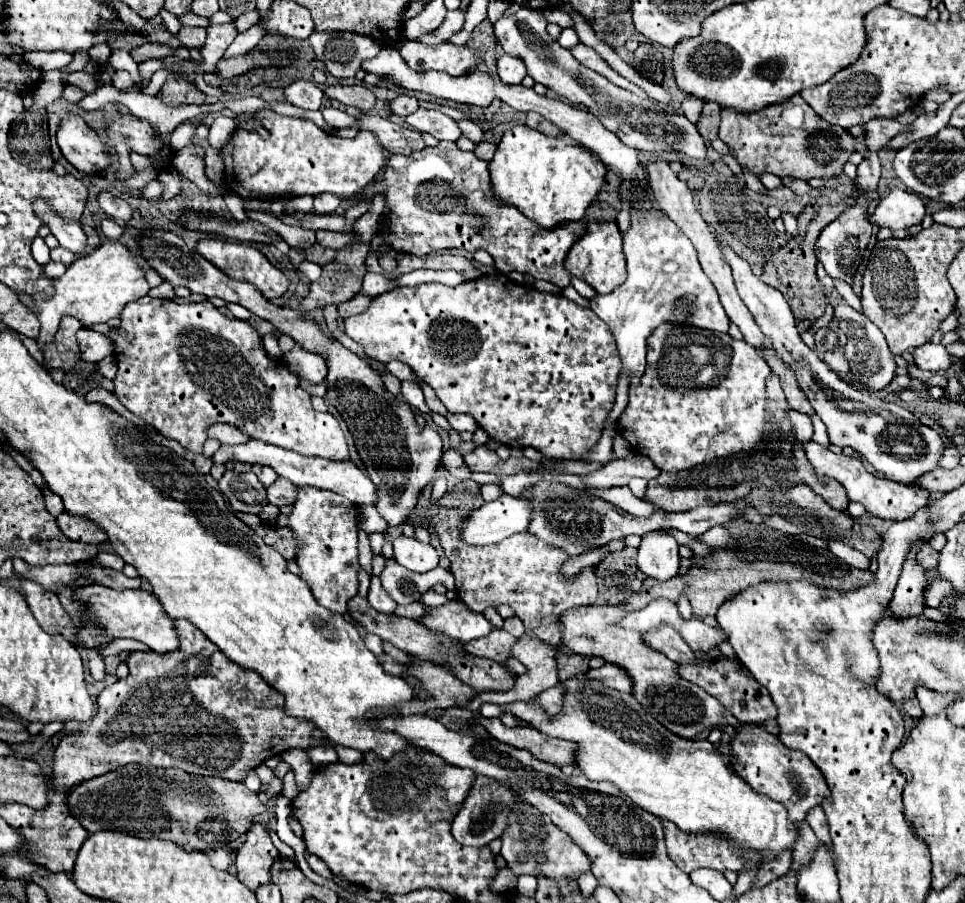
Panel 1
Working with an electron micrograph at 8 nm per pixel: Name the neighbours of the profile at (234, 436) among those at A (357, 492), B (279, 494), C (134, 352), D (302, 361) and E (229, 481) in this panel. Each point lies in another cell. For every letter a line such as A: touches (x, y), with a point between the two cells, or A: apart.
A: touches (236, 443)
B: apart
C: touches (228, 424)
D: apart
E: apart

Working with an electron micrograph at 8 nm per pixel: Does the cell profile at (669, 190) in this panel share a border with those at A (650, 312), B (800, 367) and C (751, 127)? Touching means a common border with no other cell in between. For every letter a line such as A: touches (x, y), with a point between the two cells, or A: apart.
A: touches (698, 260)
B: touches (738, 293)
C: apart

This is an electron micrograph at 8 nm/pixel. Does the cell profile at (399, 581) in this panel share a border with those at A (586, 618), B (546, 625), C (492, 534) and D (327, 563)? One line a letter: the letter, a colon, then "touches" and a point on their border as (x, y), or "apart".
A: apart
B: touches (453, 577)
C: apart
D: apart

